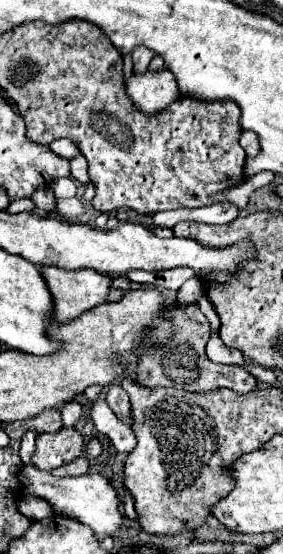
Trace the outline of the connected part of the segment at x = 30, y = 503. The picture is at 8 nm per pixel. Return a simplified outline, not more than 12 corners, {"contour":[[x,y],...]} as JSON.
{"contour":[[20,496],[16,508],[34,522],[52,514],[36,496]]}

